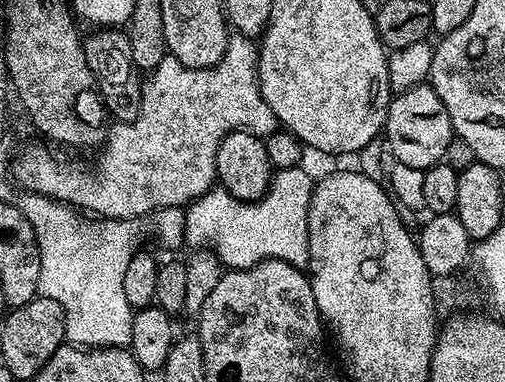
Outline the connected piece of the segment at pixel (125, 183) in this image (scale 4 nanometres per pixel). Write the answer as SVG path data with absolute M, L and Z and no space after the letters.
M237 32L229 36L221 61L208 69L191 69L171 55L166 55L162 63L147 74L148 82L146 79L141 84L141 105L137 117L128 124L113 124L116 137L110 137L112 145L105 141L102 146L108 153L99 150L98 157L112 157L112 161L108 161L108 165L112 165L112 169L108 169L108 177L112 177L112 181L104 181L104 197L100 197L100 185L96 185L99 171L95 167L76 167L80 185L76 185L76 193L72 193L72 206L89 209L84 211L104 219L129 221L131 217L149 216L158 209L187 206L208 192L213 188L215 181L212 180L218 177L216 152L224 137L243 131L265 139L278 129L274 111L270 111L266 99L262 99L260 94L260 80L256 74L259 58L257 42Z

